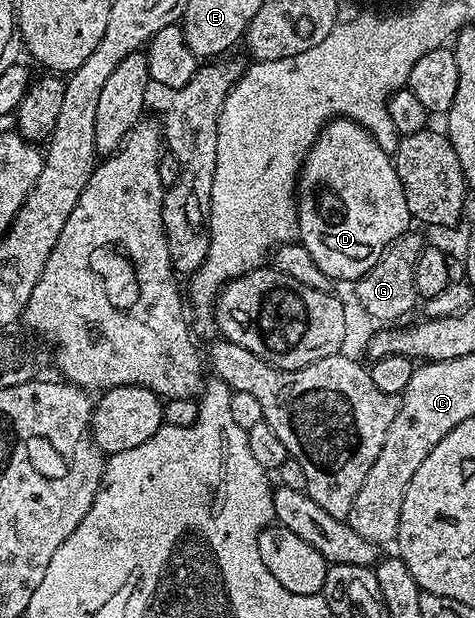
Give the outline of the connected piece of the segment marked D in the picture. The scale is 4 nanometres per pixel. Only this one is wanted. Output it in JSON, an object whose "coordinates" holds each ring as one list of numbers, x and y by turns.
{"coordinates":[[336,118,323,127,299,170,297,238,308,250,317,268,336,283,351,284,365,276,365,272,381,260,385,251,408,233,410,226,407,225,412,225,411,209,403,191,403,178,395,171,391,157,360,122,354,122,352,118]]}

